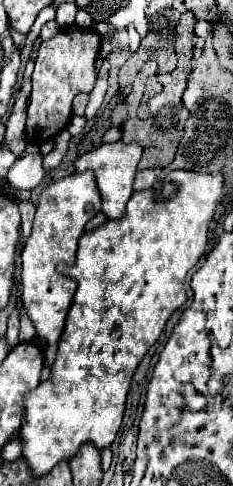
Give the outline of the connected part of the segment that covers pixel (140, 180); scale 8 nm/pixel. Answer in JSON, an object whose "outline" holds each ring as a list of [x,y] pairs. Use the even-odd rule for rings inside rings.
{"outline":[[[143,169],[135,175],[135,183],[133,183],[133,189],[135,191],[141,191],[141,189],[149,189],[153,183],[155,183],[155,171],[153,169]]]}

